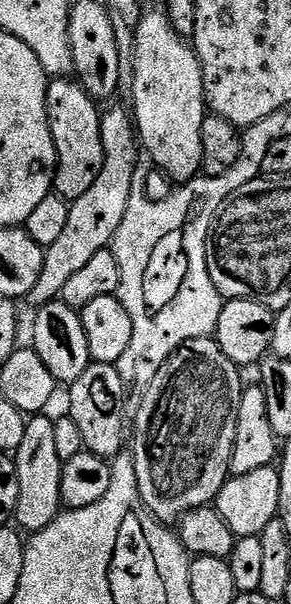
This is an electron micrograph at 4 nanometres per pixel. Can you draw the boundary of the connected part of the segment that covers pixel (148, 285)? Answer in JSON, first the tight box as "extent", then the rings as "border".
{"extent":[110,127,258,394],"border":[[[247,127],[241,135],[239,159],[216,177],[197,176],[191,181],[179,185],[167,198],[152,201],[147,195],[147,181],[155,173],[153,158],[147,151],[139,154],[130,182],[130,198],[127,200],[126,213],[118,230],[112,238],[110,247],[119,268],[119,288],[117,298],[126,308],[133,325],[134,335],[130,345],[114,364],[124,388],[132,393],[142,394],[154,382],[162,364],[190,339],[211,337],[217,328],[218,317],[224,297],[210,279],[208,255],[210,253],[209,238],[216,215],[227,202],[230,195],[258,177],[258,148],[256,152],[255,127]]]}

